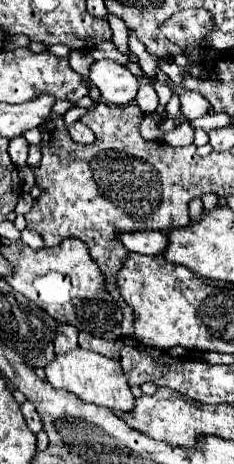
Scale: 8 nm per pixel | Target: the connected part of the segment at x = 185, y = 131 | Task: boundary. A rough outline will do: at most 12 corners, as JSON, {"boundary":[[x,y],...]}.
{"boundary":[[189,121],[165,133],[165,143],[185,147],[193,143]]}

